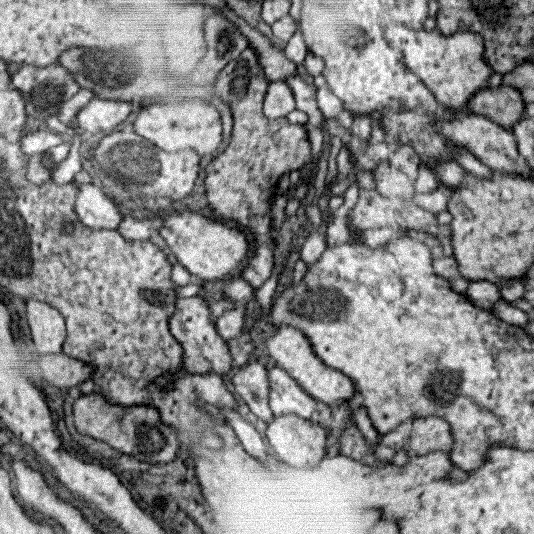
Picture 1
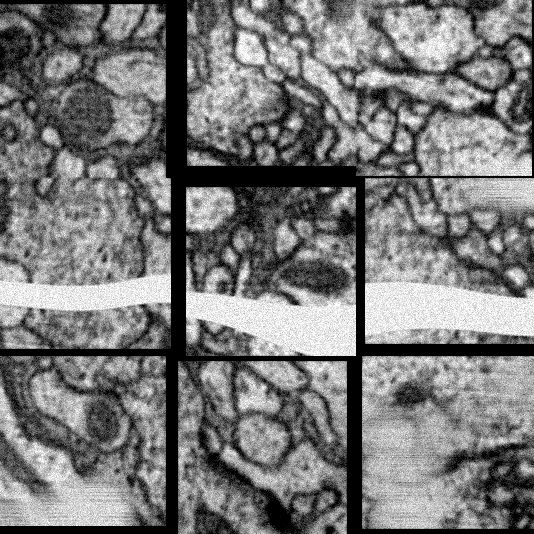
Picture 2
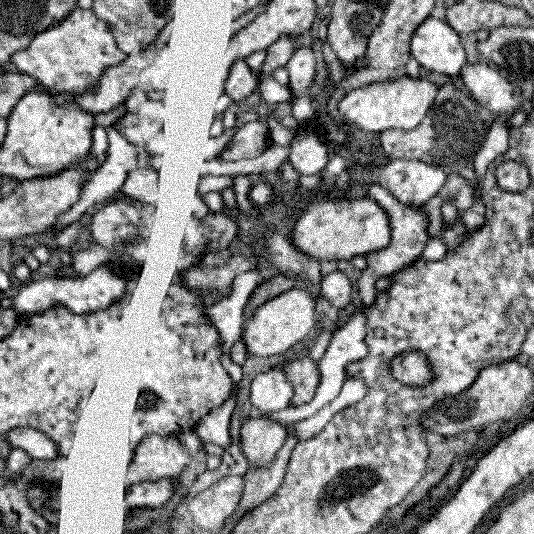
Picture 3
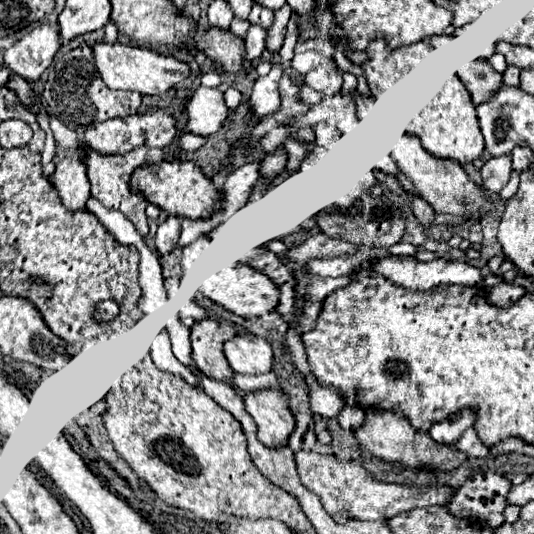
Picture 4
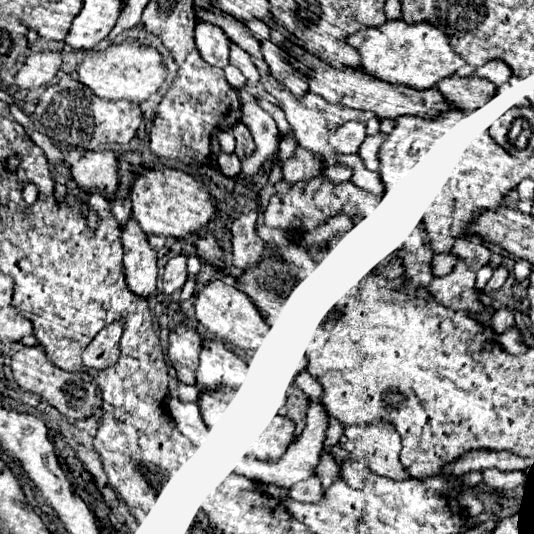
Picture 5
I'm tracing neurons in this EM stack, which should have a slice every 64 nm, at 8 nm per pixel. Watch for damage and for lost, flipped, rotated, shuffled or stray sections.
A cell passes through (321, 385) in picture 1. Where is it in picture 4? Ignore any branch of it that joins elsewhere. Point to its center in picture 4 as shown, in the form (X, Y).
(237, 288)

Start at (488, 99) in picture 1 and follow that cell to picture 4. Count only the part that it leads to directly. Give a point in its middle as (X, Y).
(481, 79)

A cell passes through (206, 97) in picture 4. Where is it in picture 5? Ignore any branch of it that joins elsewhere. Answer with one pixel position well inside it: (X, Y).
(227, 139)

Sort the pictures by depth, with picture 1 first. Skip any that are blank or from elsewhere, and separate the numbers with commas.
1, 2, 5, 3, 4

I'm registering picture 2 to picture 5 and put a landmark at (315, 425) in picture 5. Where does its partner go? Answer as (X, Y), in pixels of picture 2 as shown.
(314, 438)

